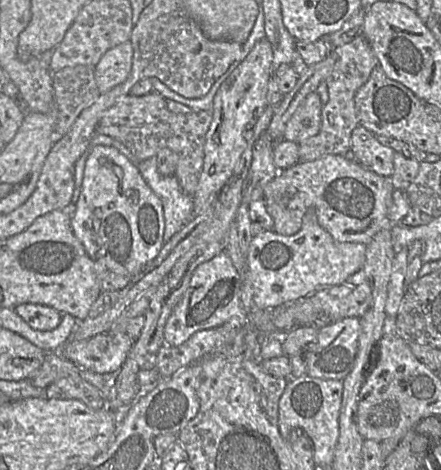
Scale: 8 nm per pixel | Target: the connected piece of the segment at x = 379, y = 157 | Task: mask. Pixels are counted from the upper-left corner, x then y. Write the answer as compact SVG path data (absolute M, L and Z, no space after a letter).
M358 125L351 135L351 157L380 176L391 178L395 151L383 146L371 131Z

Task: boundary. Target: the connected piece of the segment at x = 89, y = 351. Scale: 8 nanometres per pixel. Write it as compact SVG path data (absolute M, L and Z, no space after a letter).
M101 333L86 340L69 340L59 353L75 365L107 374L120 370L133 345L127 333Z

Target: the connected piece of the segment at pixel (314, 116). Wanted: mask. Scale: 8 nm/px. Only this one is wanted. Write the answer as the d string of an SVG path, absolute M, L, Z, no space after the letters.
M310 93L288 121L283 140L300 143L317 135L322 123L322 108L319 95Z

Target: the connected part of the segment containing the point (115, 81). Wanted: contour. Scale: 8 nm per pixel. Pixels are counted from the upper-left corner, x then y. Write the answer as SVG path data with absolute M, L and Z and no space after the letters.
M127 41L108 50L94 67L94 77L101 94L123 83L132 68L133 46Z

